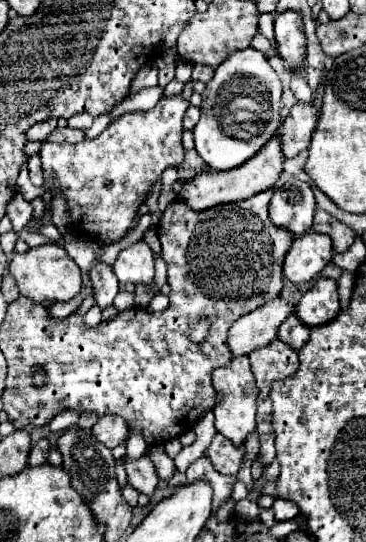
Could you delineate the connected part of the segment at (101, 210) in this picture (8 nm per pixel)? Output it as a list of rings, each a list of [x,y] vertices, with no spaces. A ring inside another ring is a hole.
[[[182,96],[160,98],[148,112],[126,112],[112,120],[110,126],[92,140],[78,144],[42,142],[40,160],[44,172],[44,188],[56,186],[64,196],[70,216],[70,228],[86,232],[98,242],[120,240],[134,222],[136,210],[148,194],[154,180],[168,166],[180,166],[182,148],[182,116],[190,102]]]

